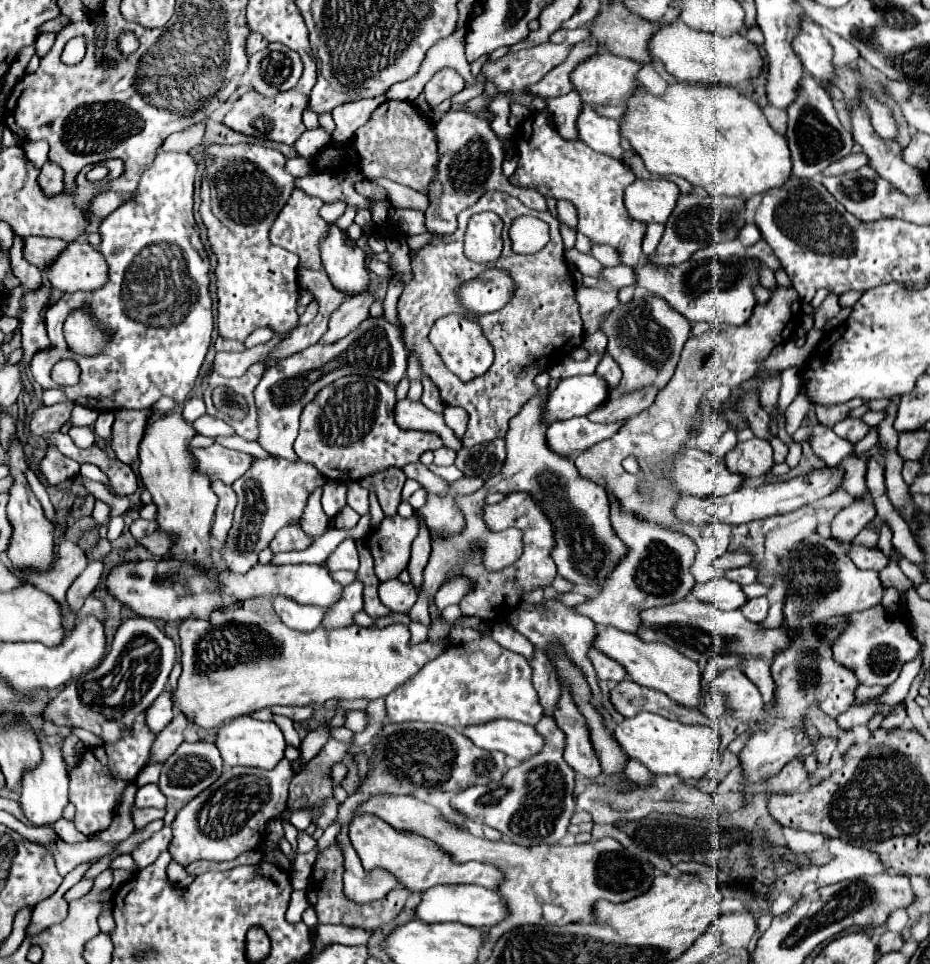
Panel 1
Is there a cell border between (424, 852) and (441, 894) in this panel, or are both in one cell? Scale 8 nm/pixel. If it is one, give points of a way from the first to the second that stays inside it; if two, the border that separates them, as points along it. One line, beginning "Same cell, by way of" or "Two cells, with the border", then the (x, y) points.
Two cells, with the border (421, 894), (424, 891), (430, 889), (430, 887), (435, 887), (436, 885), (443, 884), (474, 884), (482, 887), (487, 887), (488, 889), (497, 890)

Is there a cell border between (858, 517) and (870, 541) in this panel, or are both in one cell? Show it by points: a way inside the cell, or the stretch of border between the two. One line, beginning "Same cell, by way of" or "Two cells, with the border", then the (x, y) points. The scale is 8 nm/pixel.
Two cells, with the border (853, 542), (853, 540), (865, 528), (865, 526), (870, 521), (877, 518)

